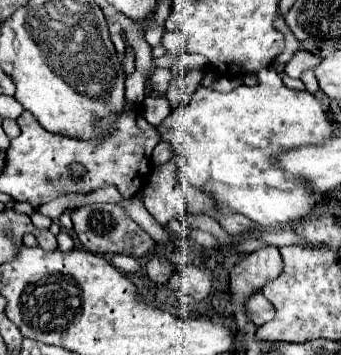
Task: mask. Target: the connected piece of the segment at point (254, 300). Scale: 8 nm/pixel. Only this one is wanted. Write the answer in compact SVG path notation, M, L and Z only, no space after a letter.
M253 291L253 295L247 297L247 301L245 301L245 313L247 313L247 317L257 327L263 325L263 323L267 323L267 321L271 321L273 315L275 315L273 305L265 299L265 295L261 291Z

